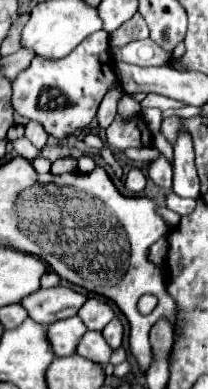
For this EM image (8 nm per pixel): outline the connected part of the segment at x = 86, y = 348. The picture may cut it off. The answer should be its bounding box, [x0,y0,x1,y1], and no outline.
[77,332,113,366]

